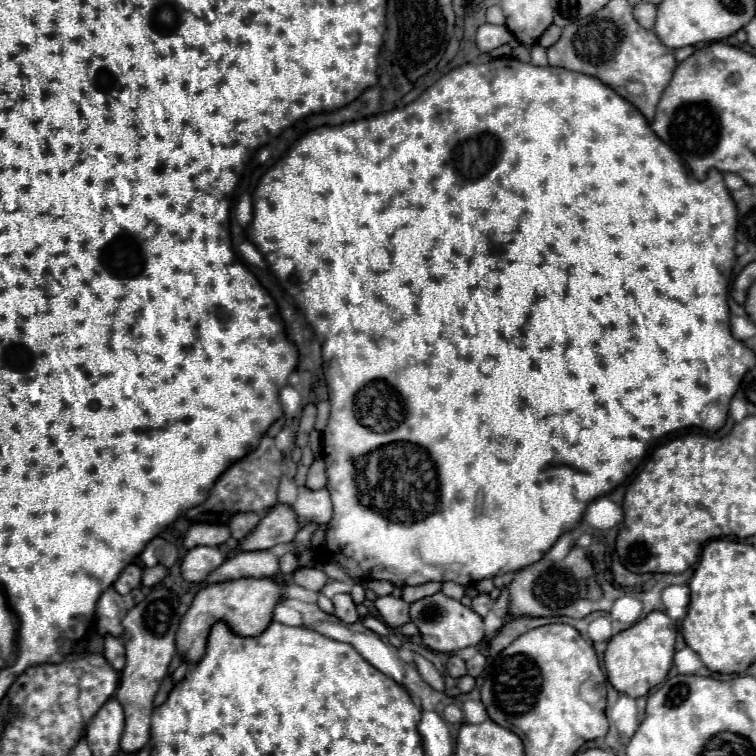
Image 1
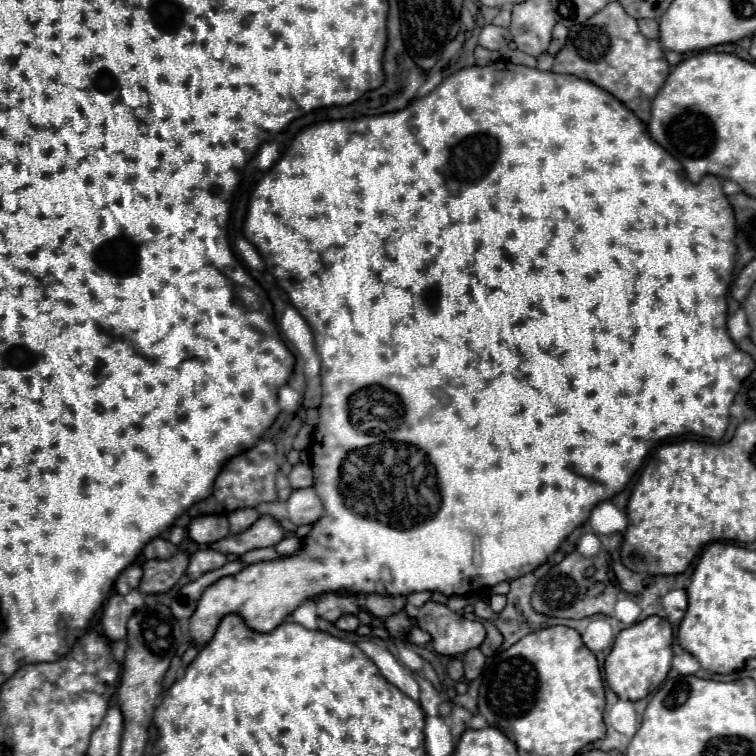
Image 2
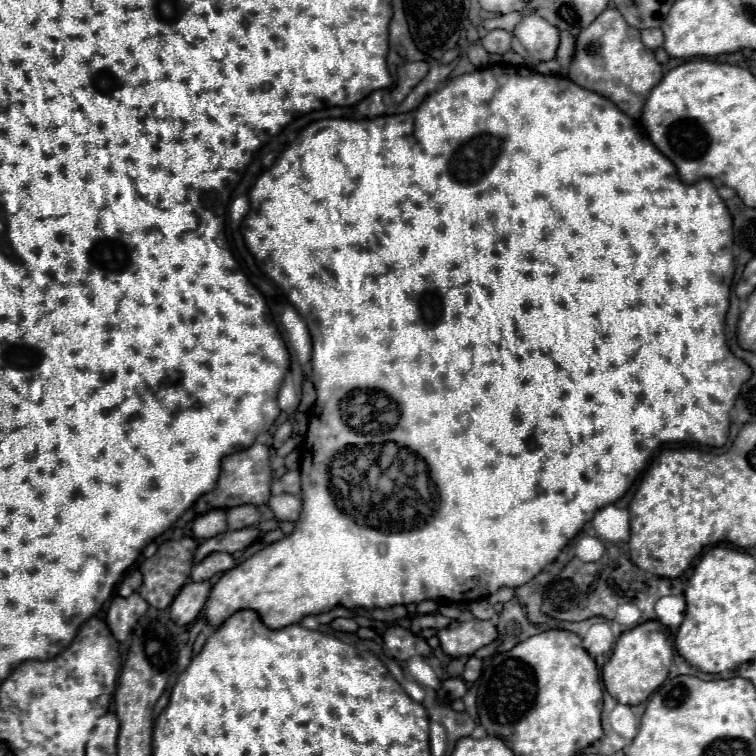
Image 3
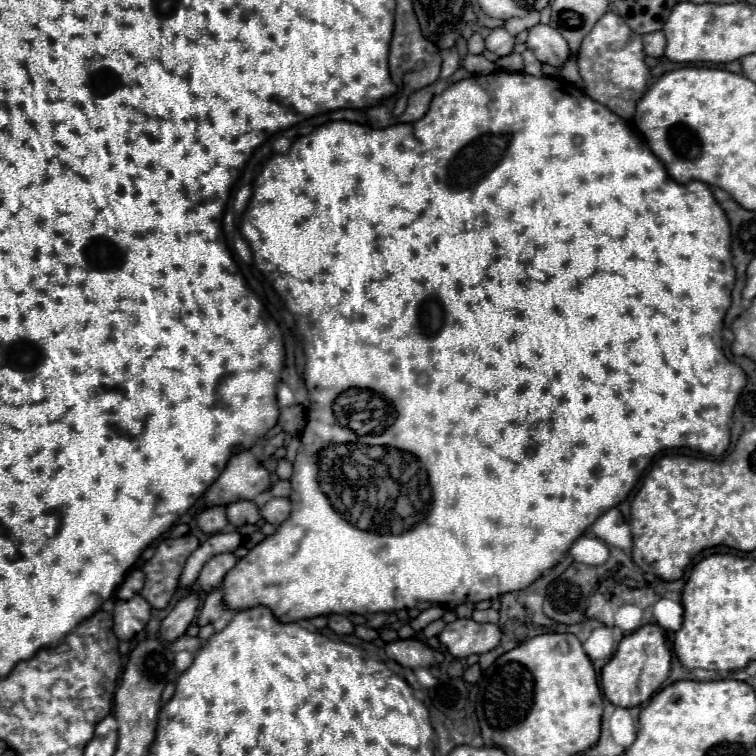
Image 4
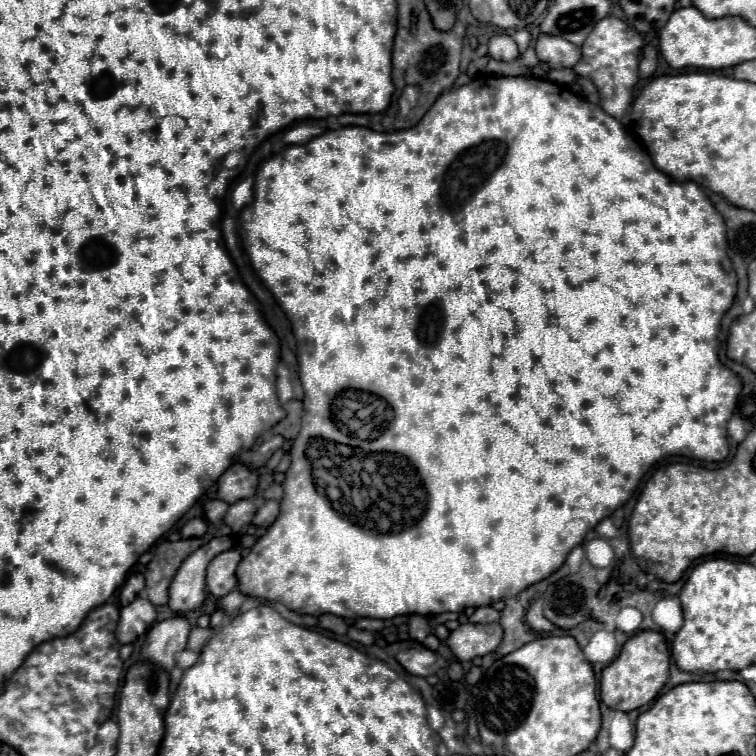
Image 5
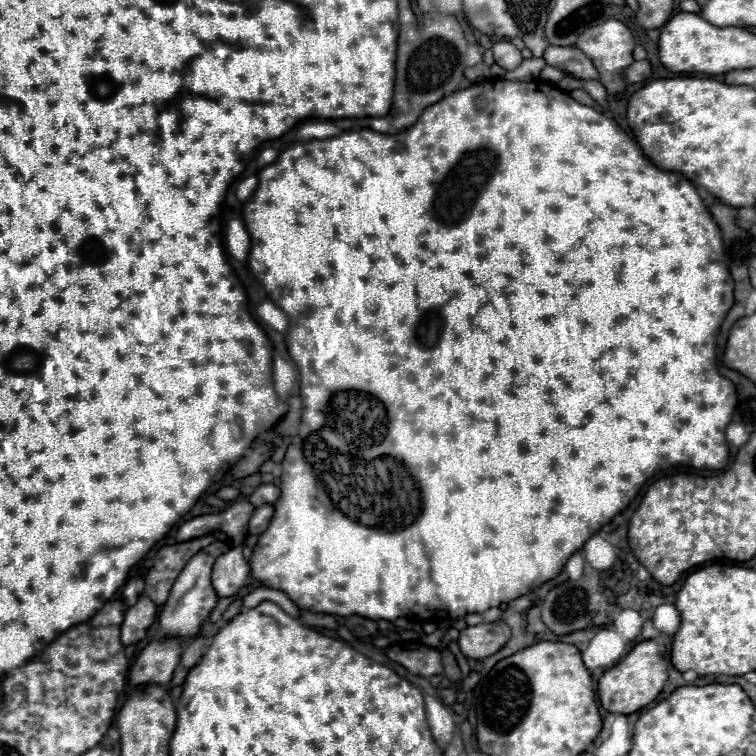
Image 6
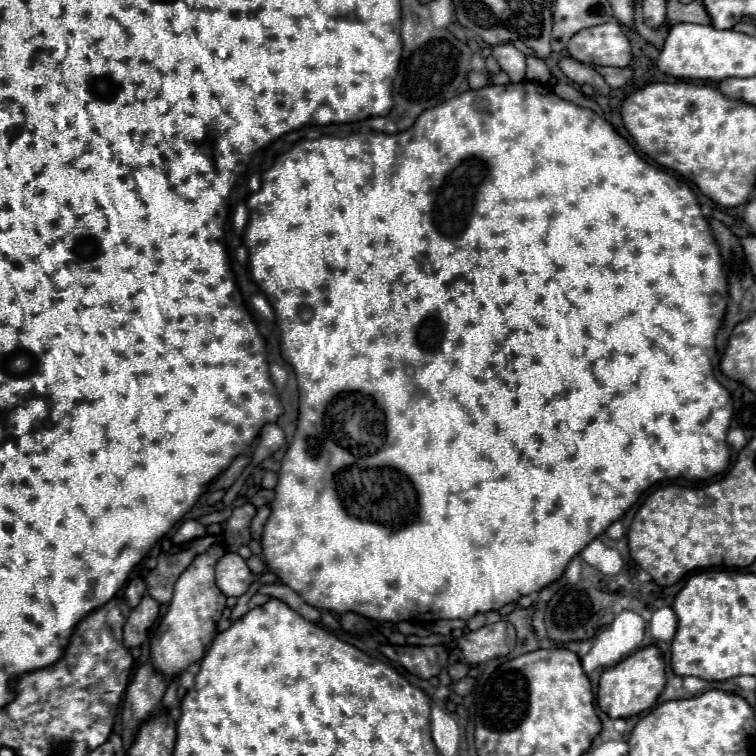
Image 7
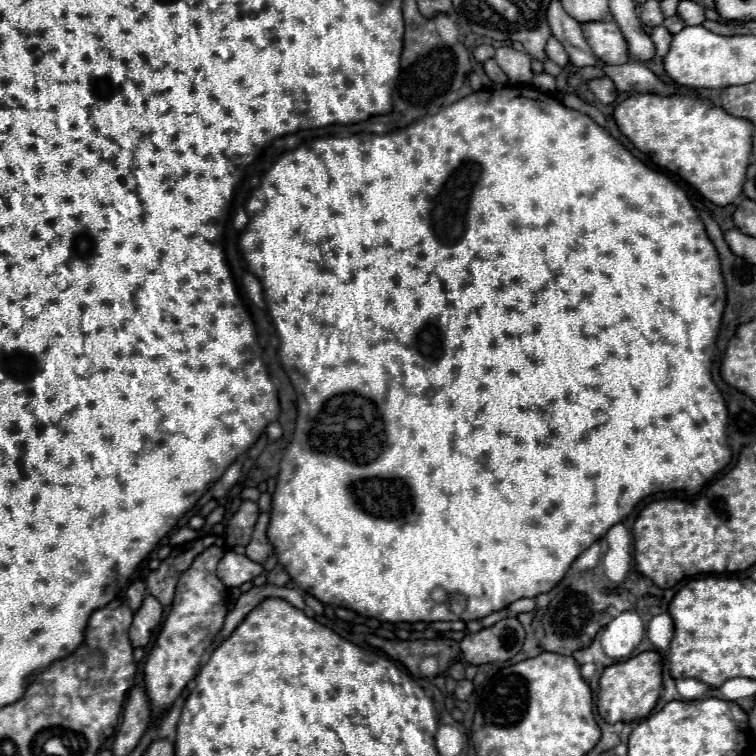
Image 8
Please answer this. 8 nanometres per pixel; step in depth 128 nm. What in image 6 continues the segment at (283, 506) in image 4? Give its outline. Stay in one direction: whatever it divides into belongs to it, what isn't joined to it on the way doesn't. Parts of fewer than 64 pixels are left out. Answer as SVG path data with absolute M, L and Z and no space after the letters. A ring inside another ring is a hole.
M264 504L264 506L256 508L254 514L252 514L252 520L250 520L250 524L248 524L248 532L250 532L250 534L262 534L264 528L266 528L266 526L270 524L270 520L272 520L272 512L274 512L274 506L272 506L272 504Z

